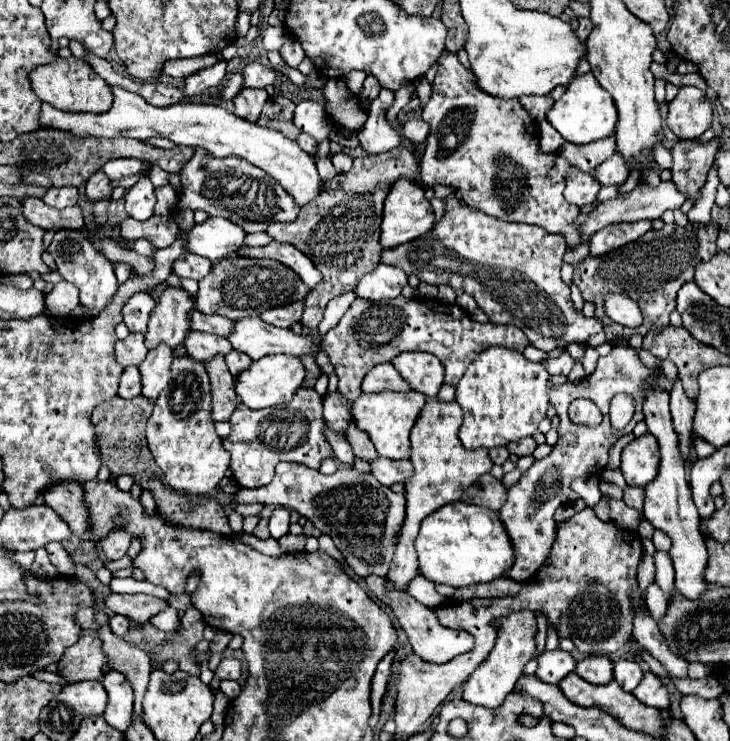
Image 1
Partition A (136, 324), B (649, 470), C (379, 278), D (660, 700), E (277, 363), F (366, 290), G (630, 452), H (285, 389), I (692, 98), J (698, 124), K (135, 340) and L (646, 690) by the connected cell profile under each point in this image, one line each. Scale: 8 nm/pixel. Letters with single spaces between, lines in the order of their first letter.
A
B G
C F
D L
E H
I J
K

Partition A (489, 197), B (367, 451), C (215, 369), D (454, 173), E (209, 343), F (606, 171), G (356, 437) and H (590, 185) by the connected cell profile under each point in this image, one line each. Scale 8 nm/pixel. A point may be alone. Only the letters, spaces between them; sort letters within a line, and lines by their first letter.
A D
B G
C
E
F
H

